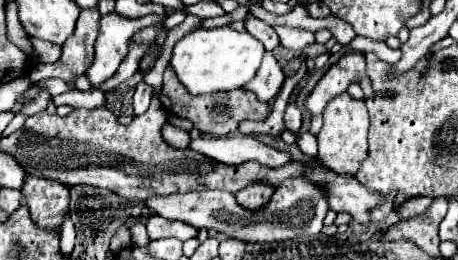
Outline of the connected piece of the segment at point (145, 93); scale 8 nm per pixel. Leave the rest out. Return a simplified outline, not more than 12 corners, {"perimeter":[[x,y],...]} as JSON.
{"perimeter":[[139,82],[133,94],[135,114],[149,108],[153,88]]}

